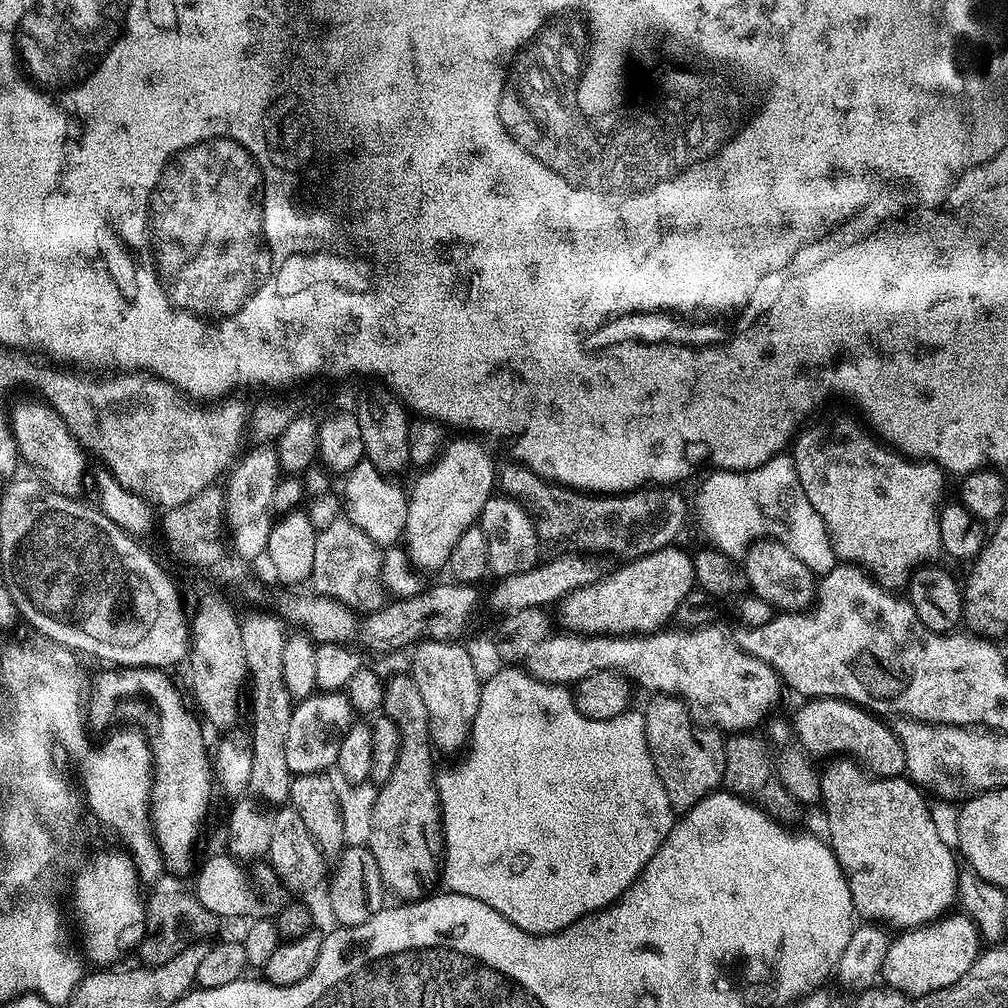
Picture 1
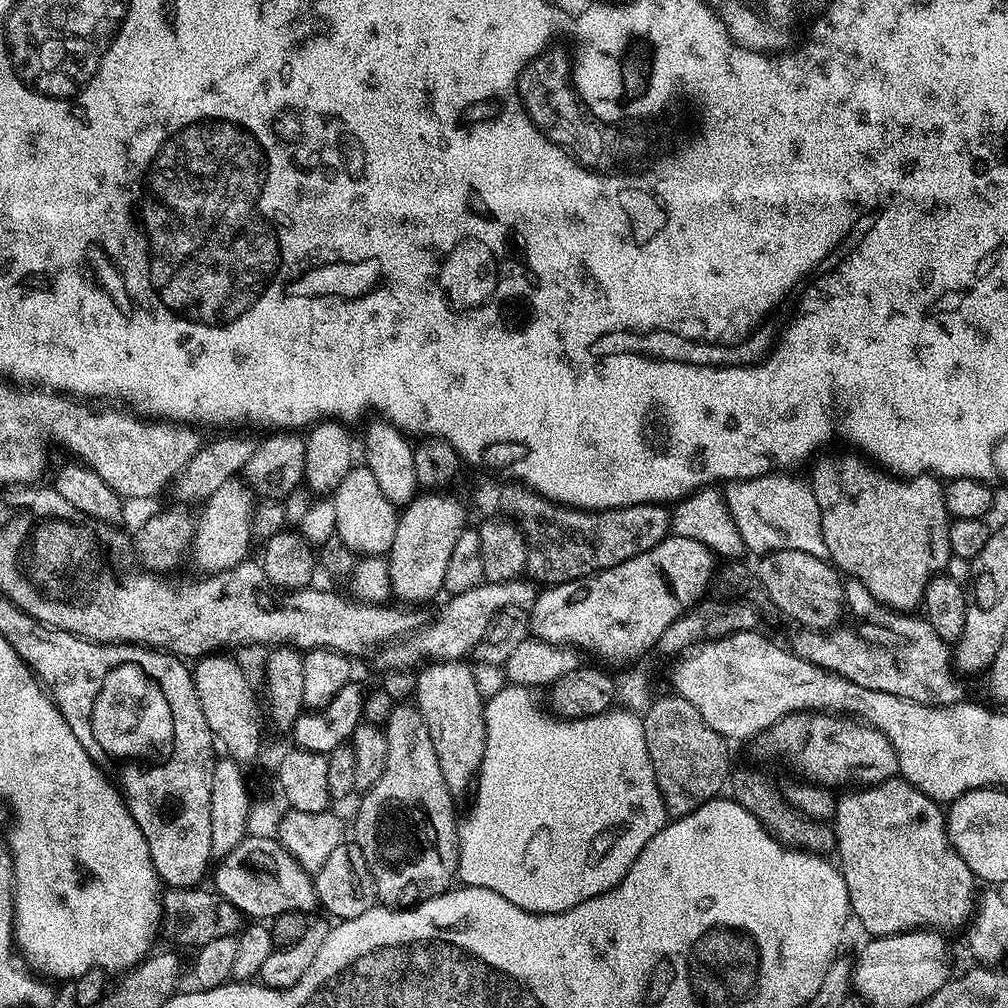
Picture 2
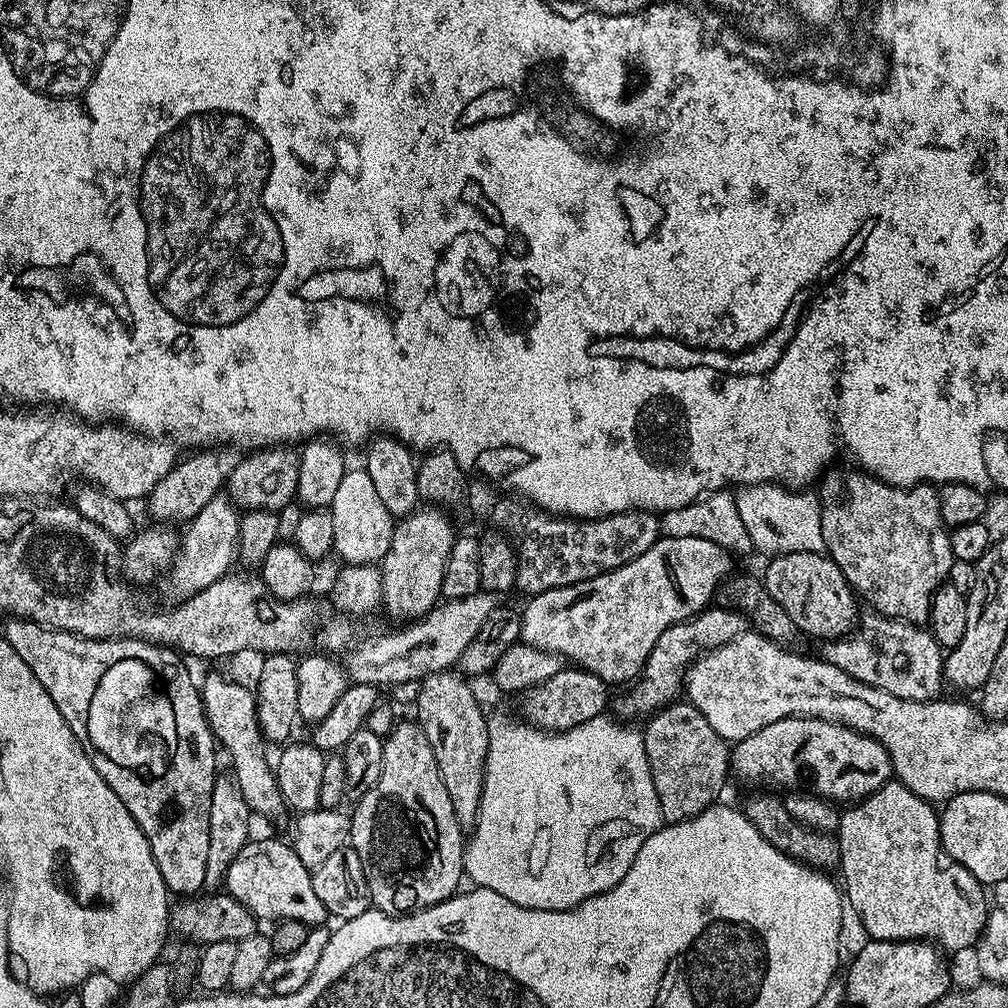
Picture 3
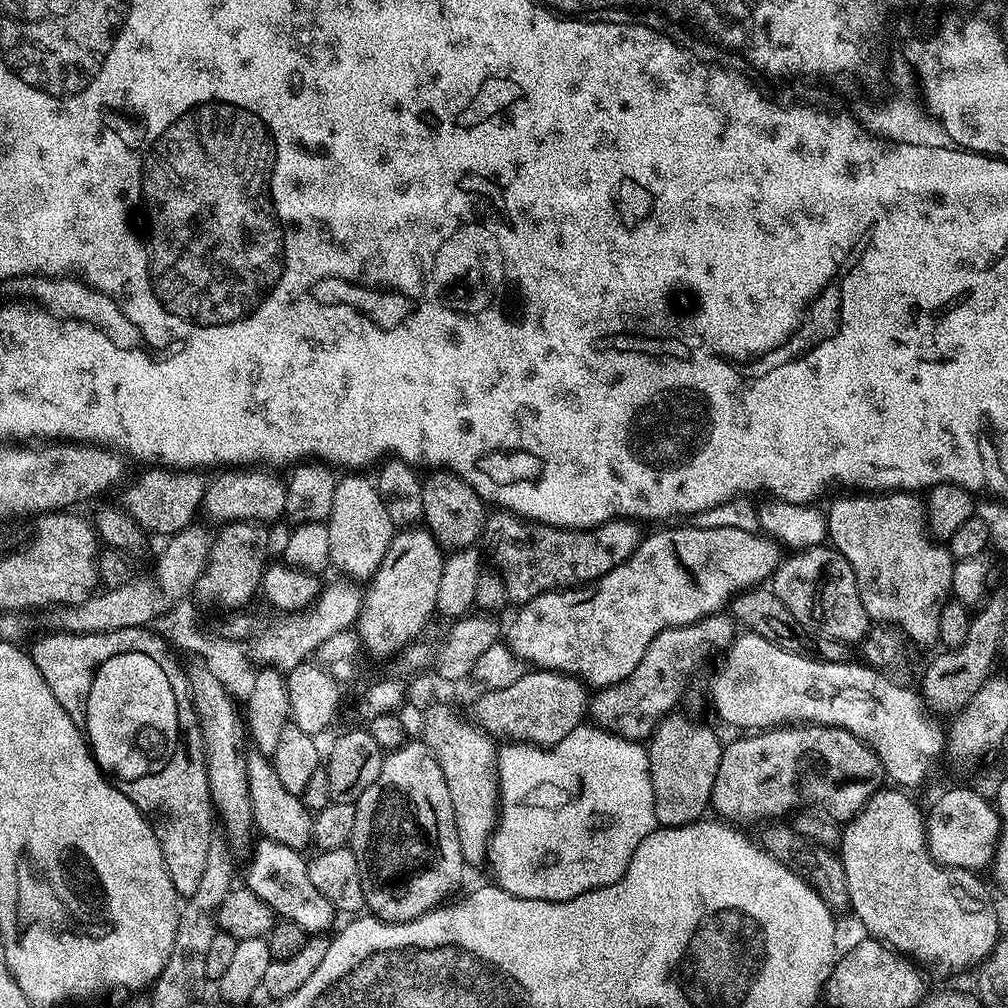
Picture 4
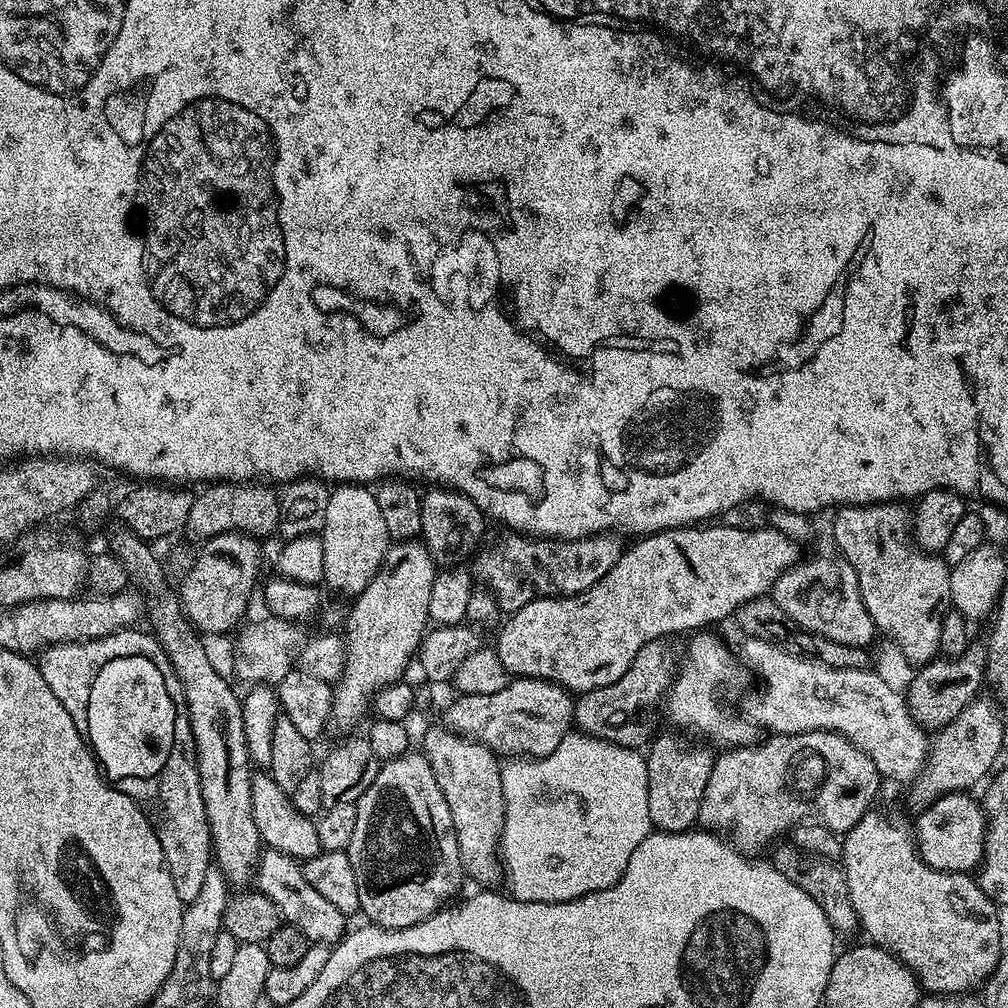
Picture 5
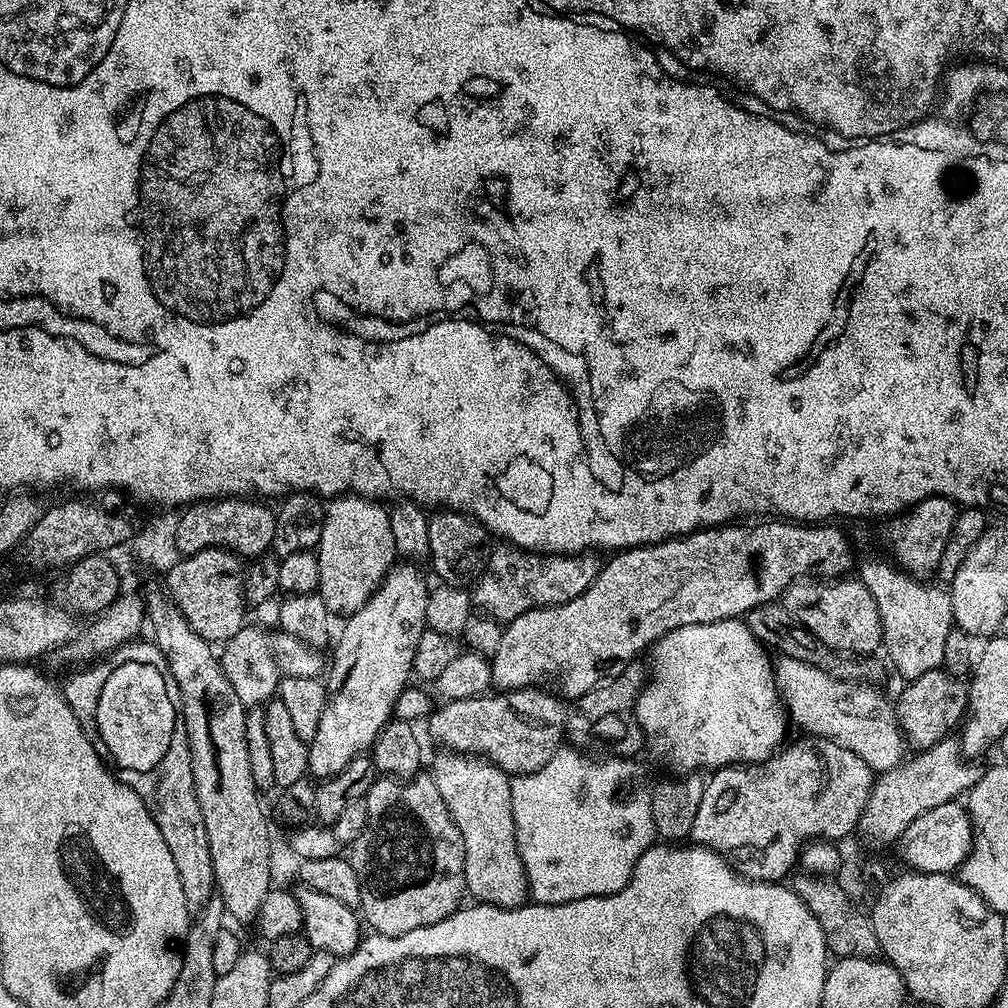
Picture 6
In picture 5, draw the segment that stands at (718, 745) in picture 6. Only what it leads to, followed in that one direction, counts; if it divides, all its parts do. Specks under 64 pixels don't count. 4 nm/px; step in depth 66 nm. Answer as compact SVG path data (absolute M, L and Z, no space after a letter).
M696 634L689 639L693 640L688 644L688 657L685 660L683 657L678 675L666 697L668 720L676 727L673 729L691 734L704 742L712 739L711 743L721 744L721 749L742 748L757 739L757 729L739 715L731 716L722 705L716 704L716 687L728 684L735 678L736 660L718 637L704 635L708 634Z

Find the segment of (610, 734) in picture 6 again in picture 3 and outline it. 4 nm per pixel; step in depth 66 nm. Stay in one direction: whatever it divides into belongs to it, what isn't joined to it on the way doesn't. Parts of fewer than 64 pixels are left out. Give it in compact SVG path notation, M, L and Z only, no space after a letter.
M709 606L702 612L696 613L690 620L683 620L681 624L670 626L666 630L662 630L662 634L658 637L658 642L654 646L654 650L650 650L650 654L646 658L644 668L640 672L638 679L635 681L633 690L629 696L615 697L614 708L616 704L615 715L620 718L628 718L624 716L641 716L647 718L653 712L659 712L668 704L673 703L677 699L676 696L681 695L682 689L686 684L686 673L695 660L699 660L706 652L712 652L718 646L726 646L726 642L734 642L734 638L738 638L742 634L746 634L750 630L748 619L741 612L733 608L722 608L719 606Z

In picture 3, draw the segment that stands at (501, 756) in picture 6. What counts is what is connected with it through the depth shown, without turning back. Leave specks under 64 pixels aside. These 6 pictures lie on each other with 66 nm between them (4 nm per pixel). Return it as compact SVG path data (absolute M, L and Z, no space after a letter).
M566 666L561 669L561 672L554 674L554 678L529 688L523 693L524 713L522 716L527 723L542 728L546 732L565 732L601 715L605 711L604 707L607 704L609 707L610 704L608 692L610 692L610 686L602 678L590 674L585 668Z

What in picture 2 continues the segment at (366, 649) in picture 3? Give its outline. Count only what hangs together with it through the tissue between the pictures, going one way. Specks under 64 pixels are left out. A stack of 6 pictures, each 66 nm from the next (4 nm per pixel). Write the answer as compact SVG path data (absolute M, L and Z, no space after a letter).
M527 578L511 580L510 582L494 582L474 586L474 590L466 590L462 594L449 599L448 608L433 624L432 629L414 640L405 639L397 643L392 652L393 665L408 666L411 660L423 661L428 655L429 661L464 660L467 652L477 647L487 637L488 627L496 620L496 615L507 608L522 608L531 610L538 595L538 588L533 581Z

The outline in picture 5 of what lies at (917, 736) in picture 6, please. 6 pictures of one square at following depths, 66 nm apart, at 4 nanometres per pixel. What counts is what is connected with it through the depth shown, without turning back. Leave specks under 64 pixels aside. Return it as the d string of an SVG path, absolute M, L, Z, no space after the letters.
M969 643L961 656L937 658L923 665L920 672L906 687L908 709L912 711L917 725L925 730L945 728L971 700L977 699L976 692L985 683L984 665L988 658L988 649L983 643Z

